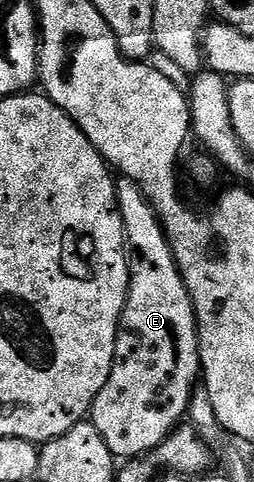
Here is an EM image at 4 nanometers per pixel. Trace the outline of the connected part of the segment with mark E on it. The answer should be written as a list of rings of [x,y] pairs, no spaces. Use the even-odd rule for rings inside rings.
[[[131,179],[118,180],[117,194],[131,268],[131,288],[119,322],[115,360],[111,366],[109,381],[105,381],[105,389],[97,393],[91,406],[89,421],[97,429],[97,433],[101,433],[105,445],[109,445],[116,460],[134,461],[155,451],[157,445],[161,445],[165,437],[172,435],[188,414],[191,392],[201,379],[199,323],[195,319],[195,303],[189,297],[189,289],[173,257],[173,249],[163,232],[163,222],[155,208]]]

